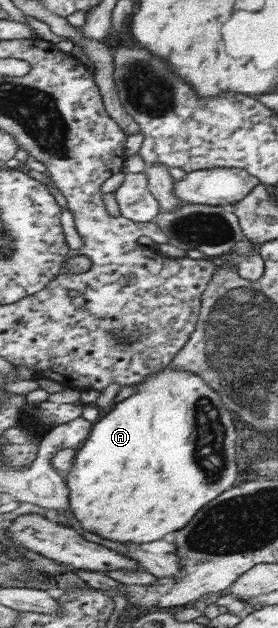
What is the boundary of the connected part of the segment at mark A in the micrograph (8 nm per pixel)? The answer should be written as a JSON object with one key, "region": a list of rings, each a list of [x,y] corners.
{"region":[[[173,366],[165,371],[159,372],[143,380],[141,384],[133,385],[137,392],[124,401],[115,405],[110,412],[101,417],[94,423],[93,430],[84,445],[78,450],[75,457],[73,469],[65,478],[69,490],[71,490],[71,510],[75,512],[80,526],[99,534],[101,538],[115,540],[115,542],[155,542],[165,538],[167,534],[173,534],[183,530],[195,518],[203,507],[206,507],[211,501],[227,492],[229,488],[235,486],[235,480],[239,476],[239,466],[237,466],[237,428],[233,422],[231,412],[225,408],[224,401],[219,398],[215,388],[213,388],[202,377],[195,374],[174,370]]]}

